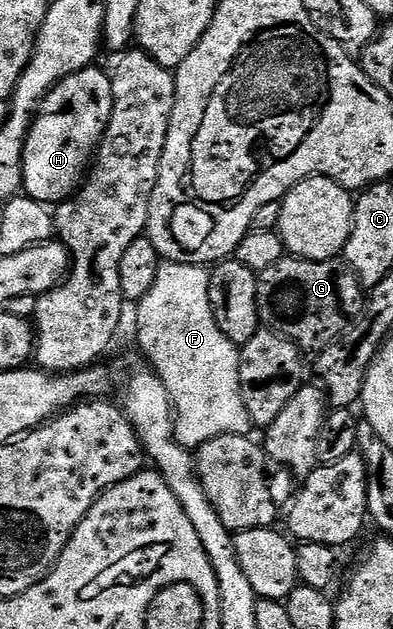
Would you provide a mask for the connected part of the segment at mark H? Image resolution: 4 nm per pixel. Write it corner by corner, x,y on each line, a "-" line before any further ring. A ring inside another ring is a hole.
99,66
69,74
69,78
55,84
31,121
23,151
22,191
48,206
70,200
88,175
89,165
99,150
112,114
111,77

